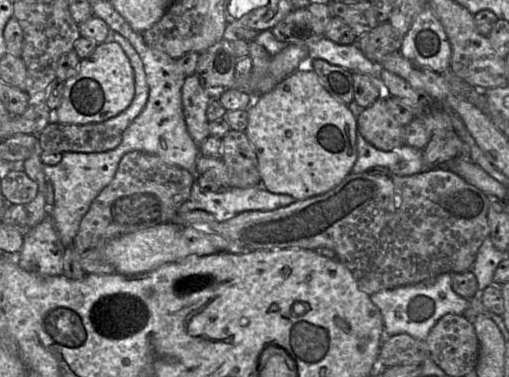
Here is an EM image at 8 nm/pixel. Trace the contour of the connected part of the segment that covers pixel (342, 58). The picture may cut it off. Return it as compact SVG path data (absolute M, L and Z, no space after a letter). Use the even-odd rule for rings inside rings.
M323 36L307 47L309 57L326 60L330 64L341 66L350 72L355 71L368 75L376 80L380 91L379 97L387 98L390 96L388 89L380 81L381 71L384 68L380 63L367 59L356 45L340 45Z

